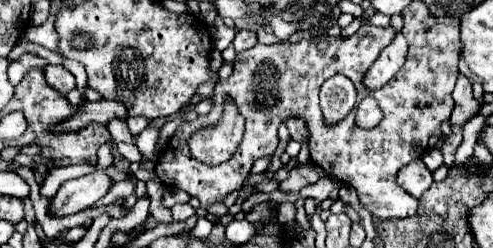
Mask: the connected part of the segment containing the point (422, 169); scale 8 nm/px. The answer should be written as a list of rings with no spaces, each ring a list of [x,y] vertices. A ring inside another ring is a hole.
[[[415,159],[413,163],[407,163],[405,167],[401,167],[401,171],[397,175],[397,183],[409,195],[419,199],[431,187],[433,177],[431,177],[431,171],[425,167],[425,163],[421,159]]]

